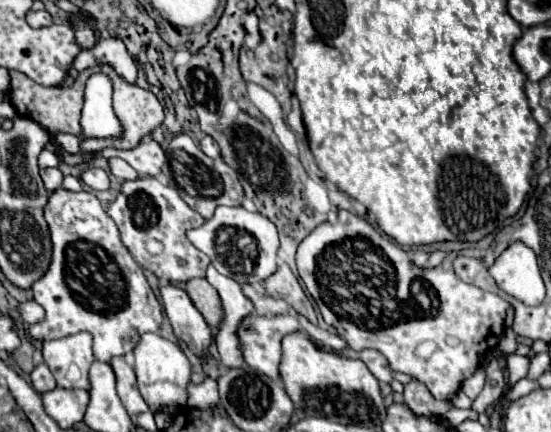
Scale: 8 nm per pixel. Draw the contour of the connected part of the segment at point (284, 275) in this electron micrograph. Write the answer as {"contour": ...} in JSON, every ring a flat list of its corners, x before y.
{"contour":[[282,264,282,266,278,268,278,272,272,274,272,276,264,282,264,286,266,286,266,292,268,292,270,296,286,300,298,314,306,316,312,324,318,324,318,322,316,322,316,312,314,312,314,308,312,308,312,302,308,300,308,296,304,294,298,278,292,274,292,270,290,270,286,264]]}

